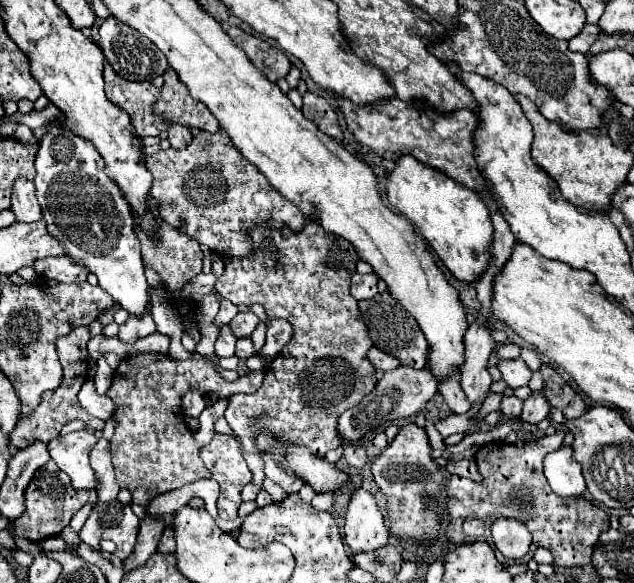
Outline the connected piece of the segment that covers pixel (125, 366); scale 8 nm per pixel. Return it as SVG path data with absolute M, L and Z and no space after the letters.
M147 352L123 358L115 370L113 384L107 392L107 396L115 402L115 434L111 438L111 458L117 484L131 492L131 508L141 520L147 514L147 502L155 494L213 476L199 456L199 446L195 440L191 440L193 434L187 432L181 414L183 394L199 390L203 396L217 394L219 398L229 398L239 392L253 394L263 382L265 370L247 372L237 382L225 382L215 370L217 362L217 354L205 356L201 366L193 366L191 360L181 362L161 352Z

